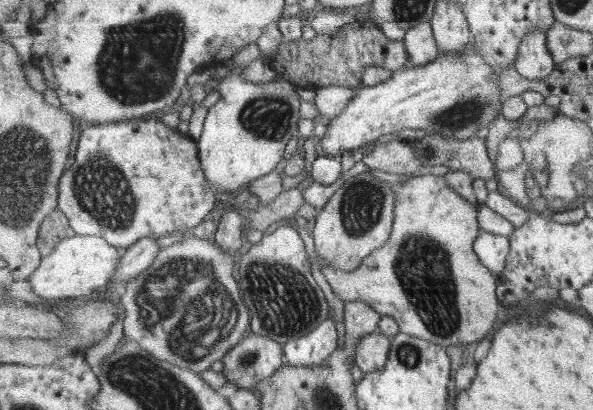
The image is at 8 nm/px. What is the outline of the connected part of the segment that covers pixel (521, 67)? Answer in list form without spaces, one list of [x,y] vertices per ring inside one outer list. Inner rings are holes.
[[[538,30],[528,34],[522,40],[512,66],[521,78],[533,81],[533,79],[543,79],[552,73],[554,64],[545,42],[545,33]]]

